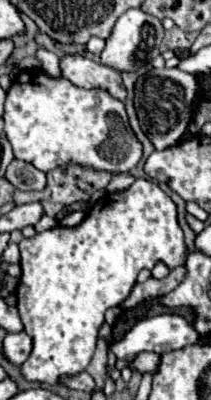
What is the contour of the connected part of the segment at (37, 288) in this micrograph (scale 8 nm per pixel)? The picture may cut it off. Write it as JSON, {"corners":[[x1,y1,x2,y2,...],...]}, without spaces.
{"corners":[[136,179,126,191,106,193,94,203,84,221,76,227,52,227,36,233,30,239,20,241,20,267,22,277,16,289,16,307,20,311,24,331,32,337,34,349,26,363,20,367,28,381,58,383,60,375,76,375,84,371,94,355,98,329,104,323,104,313,110,307,120,305,136,283,142,269,152,269,162,261,168,269,184,265,188,247,184,233,178,225,176,203,166,195,158,183,148,179]]}

